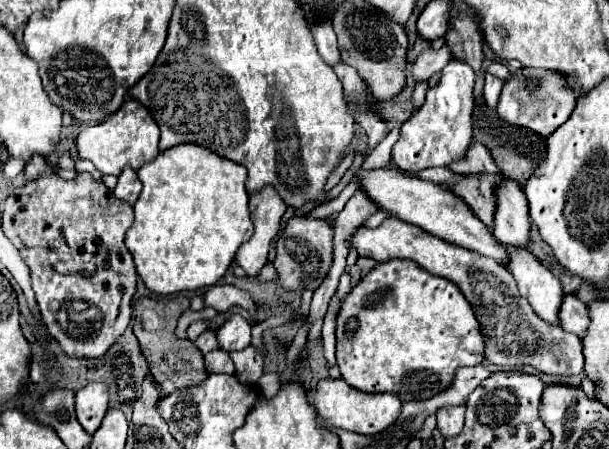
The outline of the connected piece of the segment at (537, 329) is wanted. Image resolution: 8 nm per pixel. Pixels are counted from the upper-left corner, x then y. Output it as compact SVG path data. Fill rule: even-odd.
M395 216L383 220L377 228L359 226L351 236L349 246L357 250L357 256L373 258L377 262L389 262L393 258L413 260L427 272L455 282L475 308L475 316L485 334L487 362L507 368L523 368L525 364L531 364L533 368L551 374L577 374L583 370L581 340L575 334L567 334L559 326L549 326L537 318L529 302L519 294L511 272L497 260L435 238L419 226Z

